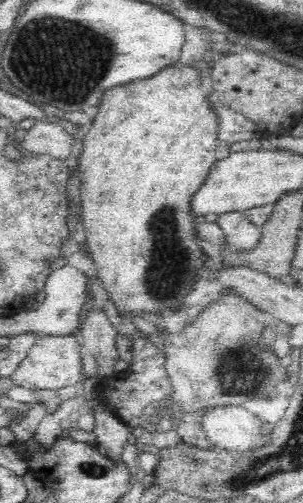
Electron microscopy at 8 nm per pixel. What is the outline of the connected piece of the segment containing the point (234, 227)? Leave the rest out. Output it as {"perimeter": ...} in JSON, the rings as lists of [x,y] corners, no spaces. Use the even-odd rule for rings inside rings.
{"perimeter":[[[243,212],[222,213],[216,222],[226,233],[229,245],[233,250],[252,251],[260,243],[262,231],[247,220]]]}

